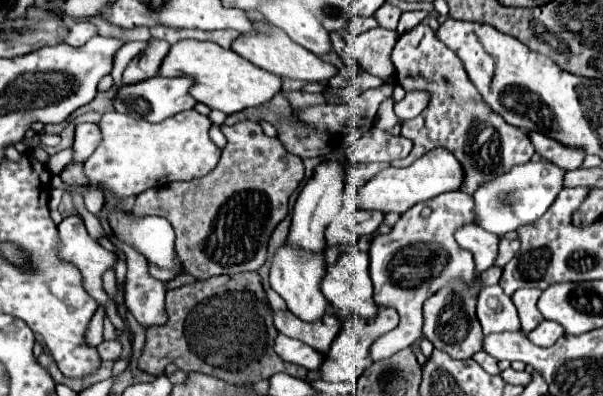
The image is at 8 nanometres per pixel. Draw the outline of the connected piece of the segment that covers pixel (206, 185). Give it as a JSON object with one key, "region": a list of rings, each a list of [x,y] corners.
{"region":[[[239,122],[239,124],[235,124],[235,126],[221,126],[221,130],[223,130],[223,134],[227,136],[227,146],[223,148],[223,156],[221,156],[221,160],[219,160],[219,164],[217,164],[217,168],[215,168],[213,172],[209,172],[209,174],[203,176],[203,178],[191,180],[191,182],[171,182],[171,184],[167,184],[167,186],[163,186],[163,188],[159,188],[159,190],[151,188],[151,190],[147,190],[147,192],[143,192],[143,194],[137,196],[135,206],[133,206],[133,210],[131,210],[131,214],[133,214],[135,218],[141,218],[141,216],[163,216],[163,218],[167,218],[167,220],[171,222],[171,226],[173,226],[173,230],[175,230],[175,234],[177,234],[177,240],[175,240],[175,258],[177,258],[179,268],[181,268],[179,272],[189,274],[189,276],[193,276],[193,278],[197,278],[197,280],[207,280],[207,278],[221,276],[221,274],[239,274],[239,272],[255,272],[255,270],[259,270],[261,264],[263,264],[265,258],[267,258],[267,242],[269,242],[269,236],[271,236],[271,232],[275,230],[275,226],[289,214],[289,198],[291,198],[291,194],[299,188],[299,184],[301,184],[303,176],[305,176],[301,158],[289,154],[277,138],[265,136],[261,124],[257,124],[257,122]]]}

